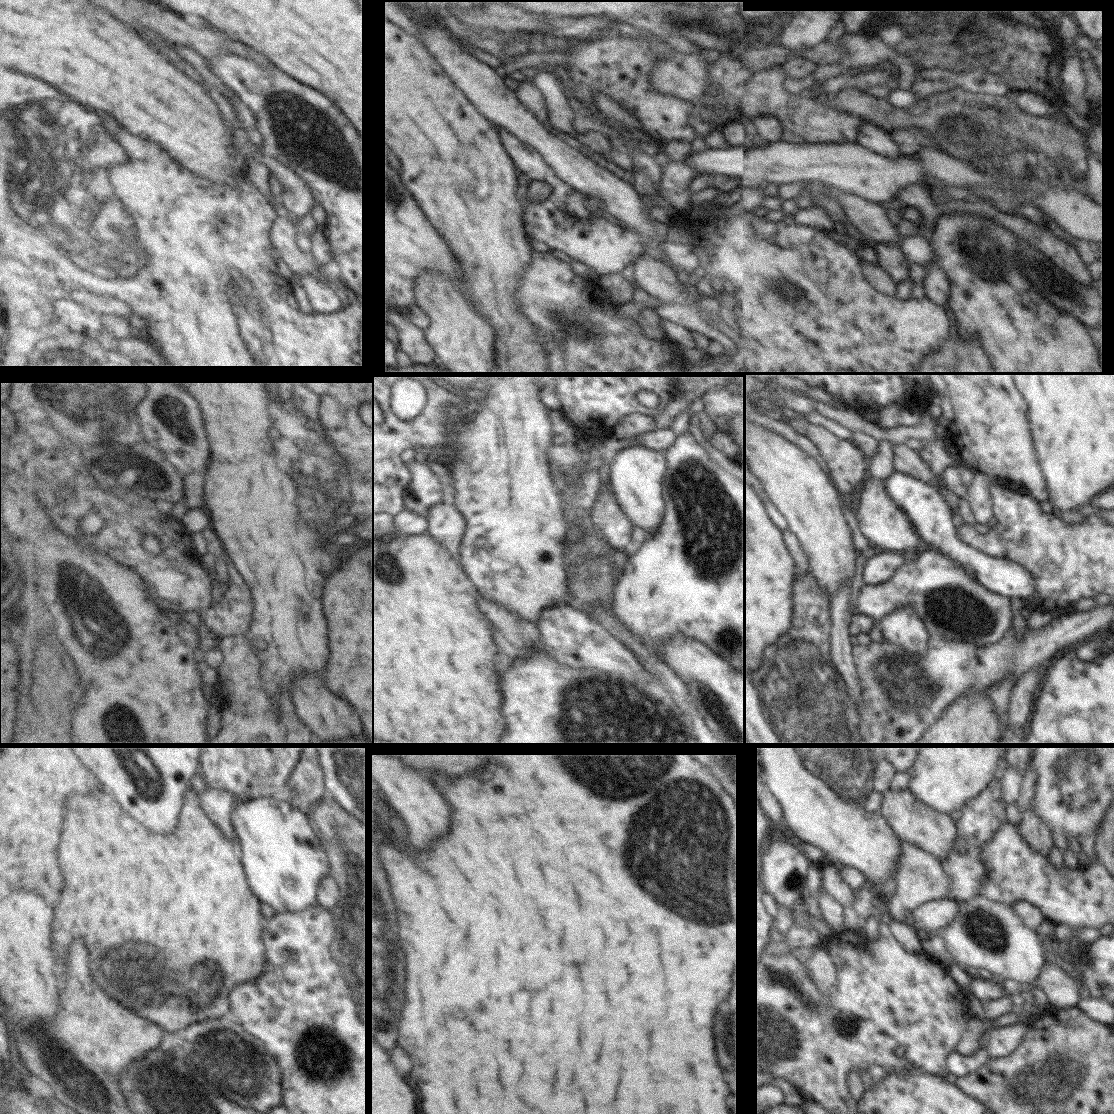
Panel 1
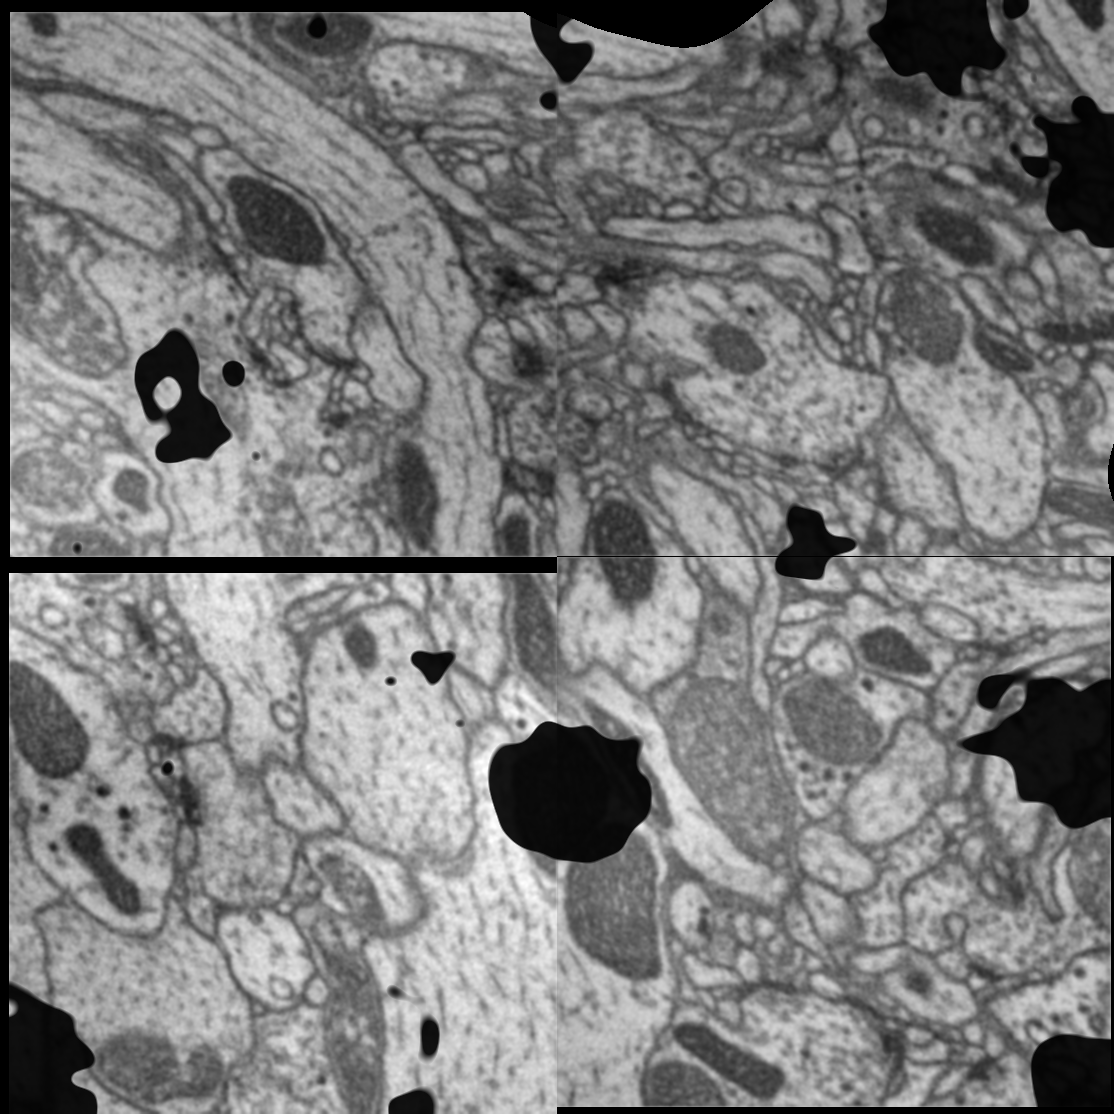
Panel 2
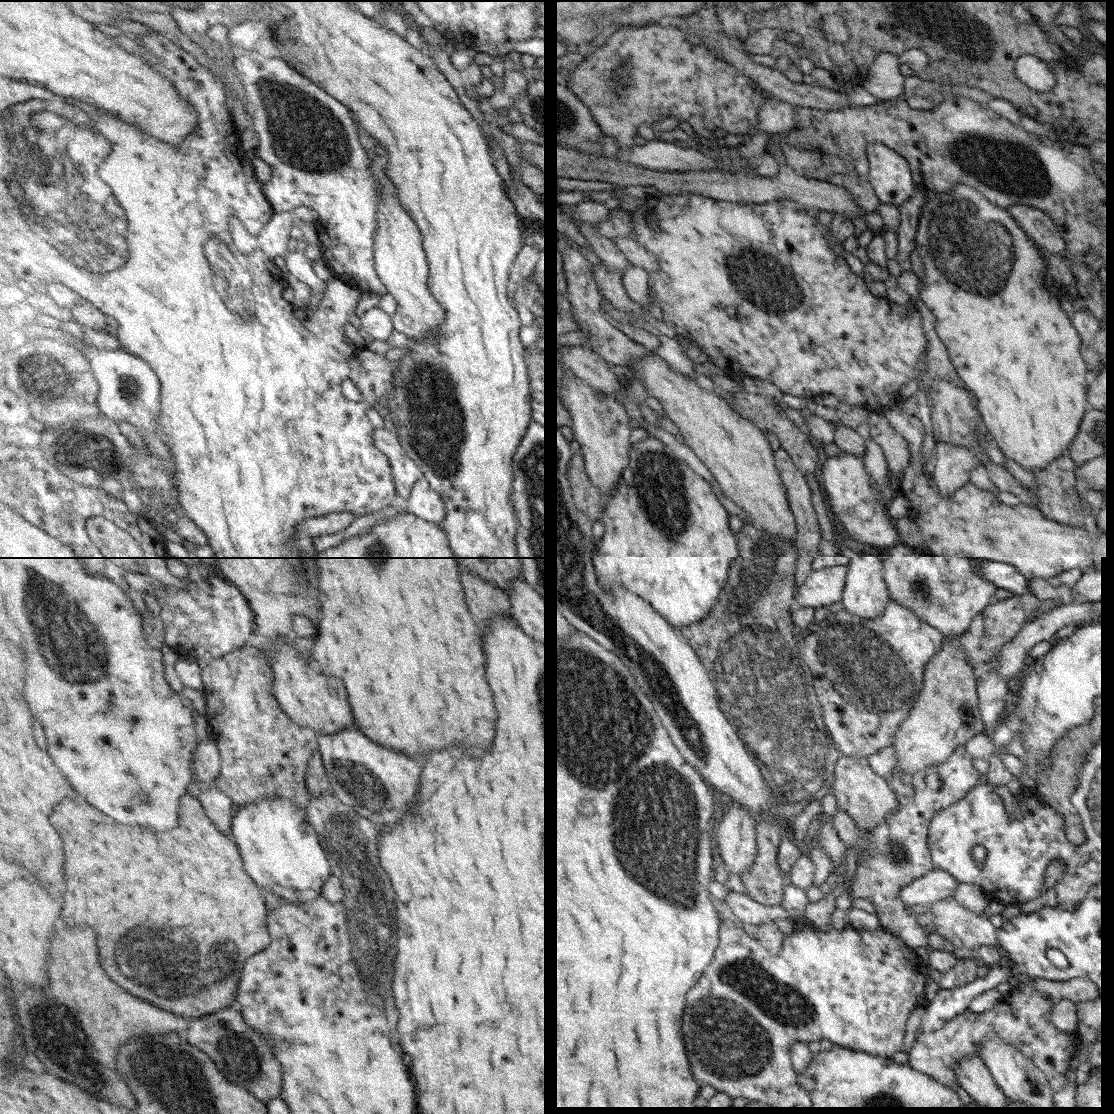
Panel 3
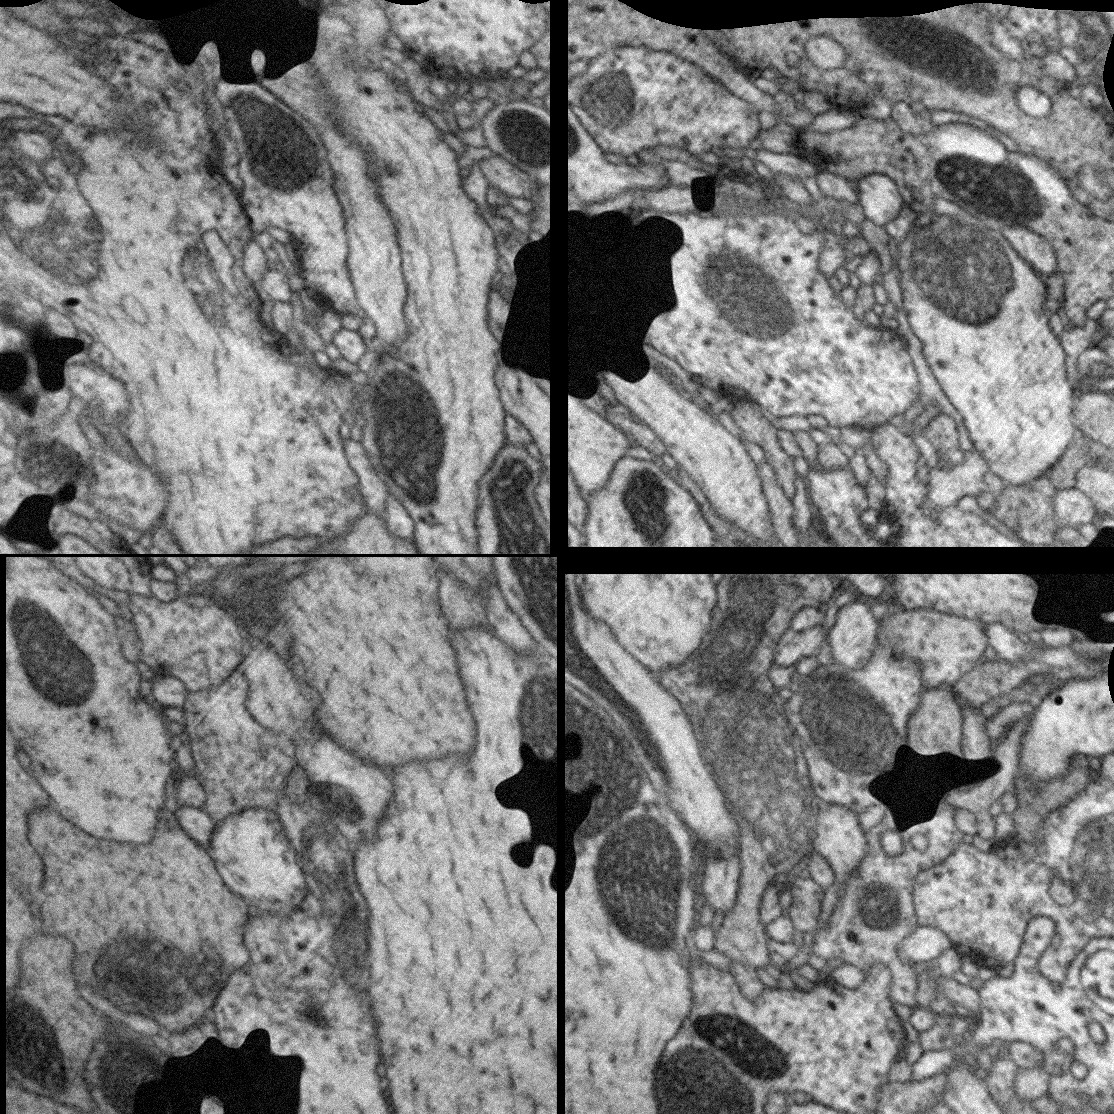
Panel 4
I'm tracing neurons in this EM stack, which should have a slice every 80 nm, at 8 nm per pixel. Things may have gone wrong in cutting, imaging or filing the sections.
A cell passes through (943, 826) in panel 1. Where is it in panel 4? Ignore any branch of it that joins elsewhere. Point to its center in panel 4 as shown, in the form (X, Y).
(837, 839)

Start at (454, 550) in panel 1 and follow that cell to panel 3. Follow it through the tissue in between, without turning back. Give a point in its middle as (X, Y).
(424, 501)

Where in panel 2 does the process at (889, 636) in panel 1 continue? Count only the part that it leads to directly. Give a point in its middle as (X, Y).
(829, 657)

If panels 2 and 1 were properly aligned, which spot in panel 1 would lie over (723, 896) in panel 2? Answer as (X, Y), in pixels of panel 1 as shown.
(816, 847)

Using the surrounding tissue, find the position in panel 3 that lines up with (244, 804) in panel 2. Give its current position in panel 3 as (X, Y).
(263, 712)

